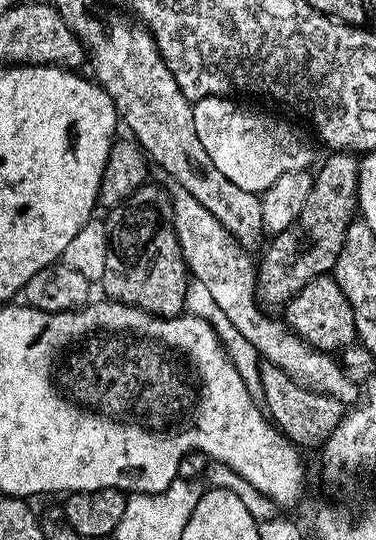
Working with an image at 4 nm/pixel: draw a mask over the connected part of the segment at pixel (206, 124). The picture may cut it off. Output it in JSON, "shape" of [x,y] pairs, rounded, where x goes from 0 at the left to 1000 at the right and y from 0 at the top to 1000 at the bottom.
{"shape":[[[606,178],[524,181],[511,200],[516,244],[532,272],[548,289],[559,289],[569,311],[612,333],[612,341],[633,341],[633,348],[691,363],[718,348],[718,341],[729,341],[729,333],[739,333],[739,326],[827,309],[830,291],[840,285],[827,254],[819,257],[793,235],[774,233],[755,219],[657,204],[617,185]]]}

